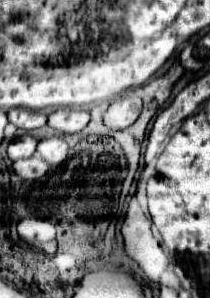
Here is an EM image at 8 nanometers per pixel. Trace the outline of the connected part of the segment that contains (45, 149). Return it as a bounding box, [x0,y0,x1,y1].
[37,136,67,166]

